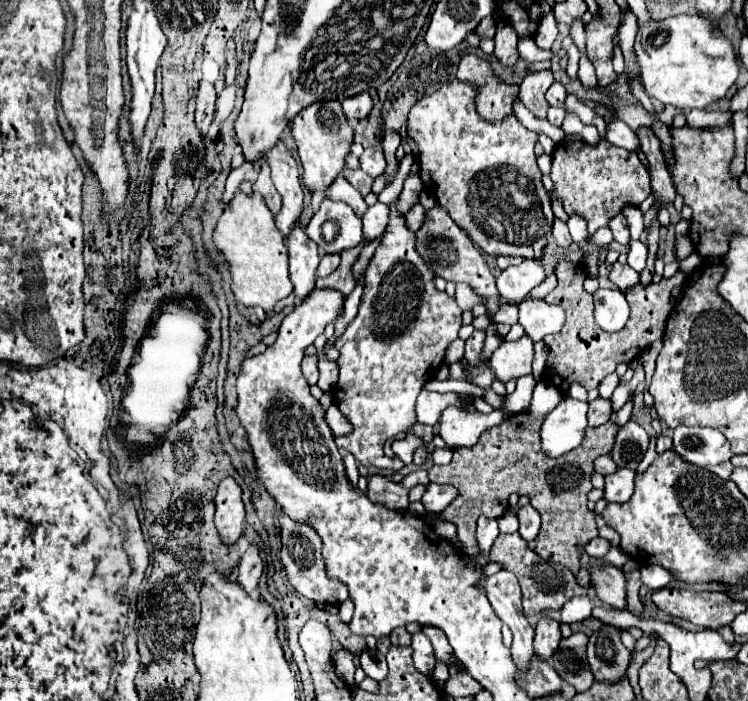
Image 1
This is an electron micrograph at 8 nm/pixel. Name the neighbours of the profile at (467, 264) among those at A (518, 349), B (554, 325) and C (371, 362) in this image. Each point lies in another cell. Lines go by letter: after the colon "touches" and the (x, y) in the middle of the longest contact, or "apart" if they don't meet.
A: touches (494, 351)
B: apart
C: touches (422, 256)

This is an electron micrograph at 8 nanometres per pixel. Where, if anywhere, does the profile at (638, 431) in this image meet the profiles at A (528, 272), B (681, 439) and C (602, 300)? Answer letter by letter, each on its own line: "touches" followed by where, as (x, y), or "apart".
A: apart
B: apart
C: apart

